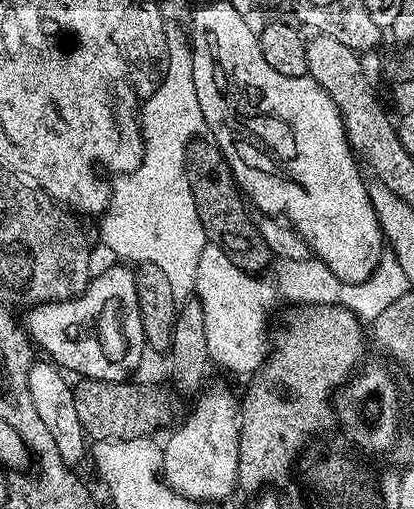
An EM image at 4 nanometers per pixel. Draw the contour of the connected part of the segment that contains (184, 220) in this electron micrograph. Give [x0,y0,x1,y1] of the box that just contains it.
[100,18,206,302]

